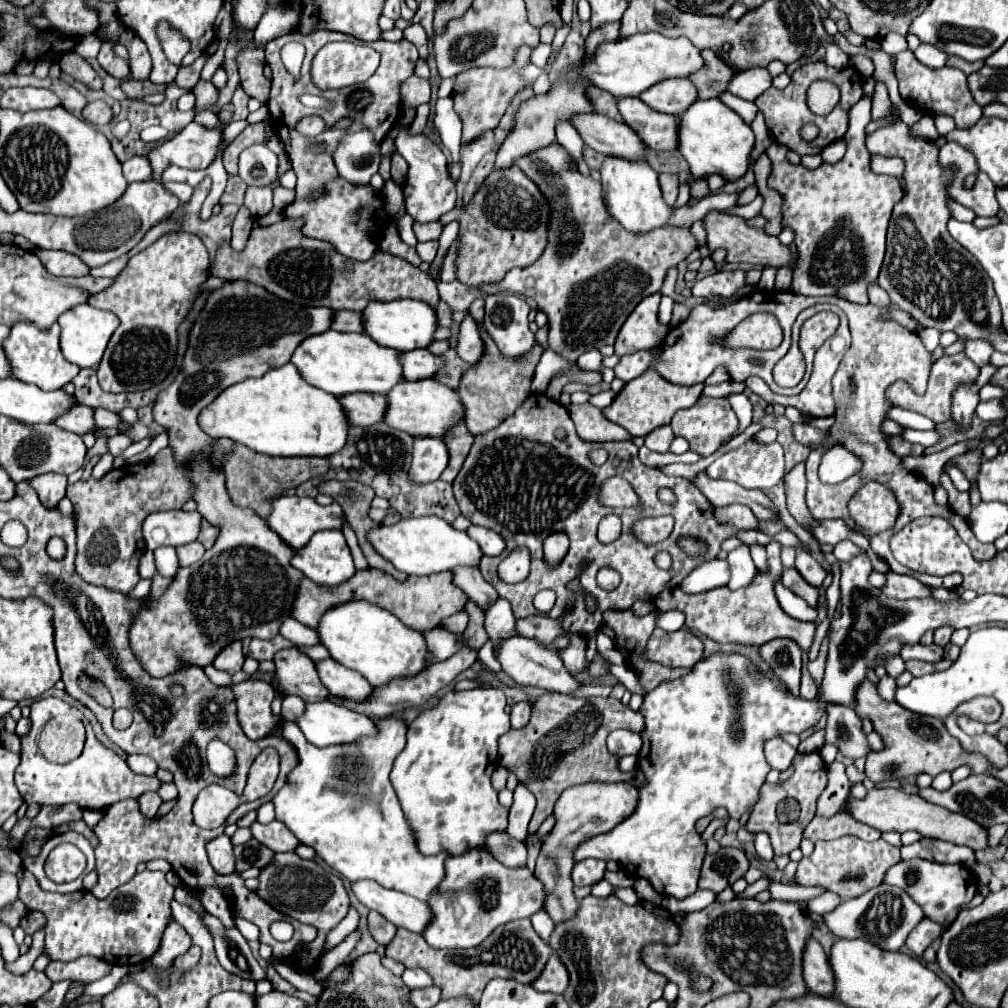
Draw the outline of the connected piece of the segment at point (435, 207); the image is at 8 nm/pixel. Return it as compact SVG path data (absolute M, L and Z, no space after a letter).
M400 131L396 135L396 149L400 155L404 155L406 163L410 165L404 183L404 199L406 199L408 215L412 215L414 221L418 223L430 223L430 221L438 221L444 213L452 211L456 205L456 187L448 177L446 171L448 163L442 149L426 133L412 135L406 131Z

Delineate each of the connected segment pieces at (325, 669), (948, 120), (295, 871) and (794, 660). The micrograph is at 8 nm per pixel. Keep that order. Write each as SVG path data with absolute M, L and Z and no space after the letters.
M334 659L318 661L316 669L318 669L322 683L336 697L362 703L364 699L370 699L374 693L374 687L360 673L336 663Z
M947 115L934 116L936 129L941 137L945 137L950 131L955 128L955 122L952 117Z
M278 853L274 861L262 869L260 873L260 887L256 893L272 903L278 911L282 911L286 917L298 919L302 923L310 923L318 927L318 937L310 943L300 943L294 951L292 963L308 973L314 973L318 969L318 961L324 955L326 947L326 935L346 917L348 913L348 893L344 889L344 883L338 875L324 871L316 861L302 859L298 853Z
M772 639L760 647L760 655L774 675L786 683L794 693L800 687L800 663L802 651L792 639Z

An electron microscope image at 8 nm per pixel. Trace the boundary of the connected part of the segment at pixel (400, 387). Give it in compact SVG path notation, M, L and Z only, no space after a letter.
M422 379L422 381L402 381L398 383L388 395L388 411L386 411L386 425L406 431L414 437L420 435L432 435L432 437L444 437L454 423L460 423L464 419L464 405L460 403L458 391L438 383L436 379Z

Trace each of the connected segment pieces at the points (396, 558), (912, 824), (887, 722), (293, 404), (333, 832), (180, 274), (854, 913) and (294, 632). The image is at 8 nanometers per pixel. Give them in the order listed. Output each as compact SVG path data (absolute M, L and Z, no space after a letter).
M440 517L400 519L396 525L382 525L378 529L372 529L368 533L368 539L374 549L380 551L380 555L392 561L394 567L398 571L404 571L406 575L432 575L450 571L460 565L480 567L480 559L484 557L478 543L470 535L466 535L466 531L454 529Z
M870 789L864 801L856 801L850 799L846 803L846 811L850 815L854 815L858 821L878 829L878 831L898 831L904 833L908 829L918 831L924 837L932 837L932 839L942 839L942 841L950 841L956 845L966 845L974 851L982 851L988 849L988 831L984 827L980 827L980 823L968 819L966 815L960 813L952 813L940 805L932 805L930 801L924 801L920 795L910 795L904 793L900 789Z
M864 681L858 691L858 717L868 717L874 723L874 731L878 731L886 743L884 751L870 753L866 757L866 777L874 783L884 779L884 769L888 765L896 767L894 777L908 777L914 773L930 773L932 777L942 771L954 771L960 765L970 765L974 773L986 773L988 761L982 755L968 755L962 751L956 737L952 737L940 719L932 719L926 715L916 715L896 701L886 701L878 695L878 689Z
M292 363L270 369L260 379L246 379L224 389L202 409L198 425L214 439L230 437L256 453L272 457L328 457L344 449L350 431L348 415L338 397L306 383Z
M286 717L282 727L282 737L296 747L300 761L296 765L296 771L288 775L288 783L272 799L276 807L276 819L282 821L300 839L300 843L314 847L316 853L332 869L336 869L352 883L360 879L372 879L372 881L378 881L382 887L412 895L428 903L428 899L436 895L436 891L440 889L440 883L444 881L444 875L446 875L444 861L450 855L446 851L442 851L440 855L420 855L416 847L414 831L410 829L408 819L404 819L404 811L390 783L390 771L392 771L394 759L400 755L400 751L406 745L404 721L390 717L390 719L382 719L376 725L378 725L376 737L366 737L350 745L316 747L304 739L300 727L296 727L292 717L290 719Z
M184 231L162 235L156 243L130 257L126 269L116 277L116 283L112 287L90 297L88 303L92 307L112 311L120 319L120 327L114 331L98 367L98 381L104 391L108 393L146 391L162 383L172 373L178 353L178 327L192 311L192 305L200 295L200 287L208 279L208 267L210 267L210 255L198 235Z
M882 883L880 887L874 887L872 891L848 899L840 903L832 913L824 915L824 923L834 931L834 935L840 937L866 937L868 941L876 943L884 951L898 951L908 933L918 925L918 921L924 917L920 905L906 895L906 891L900 891L900 887L892 887Z
M292 617L284 619L284 623L280 627L280 635L284 635L294 645L320 645L320 637L316 635L316 631L304 627L302 623L298 623Z

